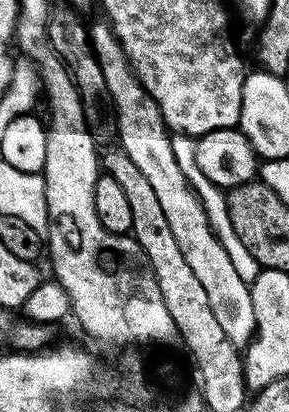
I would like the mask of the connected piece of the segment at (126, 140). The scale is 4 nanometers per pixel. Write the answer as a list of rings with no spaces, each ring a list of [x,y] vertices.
[[[102,23],[95,28],[91,27],[89,34],[106,83],[106,95],[112,105],[117,147],[124,154],[128,154],[128,158],[132,158],[136,170],[140,170],[140,174],[152,188],[156,202],[160,204],[163,220],[172,232],[172,238],[176,240],[184,262],[188,262],[192,274],[196,274],[196,282],[200,282],[204,294],[208,294],[212,315],[216,317],[216,322],[220,322],[228,342],[235,346],[245,345],[255,331],[250,284],[242,280],[240,274],[236,274],[232,258],[228,258],[221,240],[211,228],[210,217],[206,214],[201,198],[176,162],[176,154],[170,145],[171,137],[168,135],[166,123],[162,120],[158,103],[138,81],[133,68],[130,67],[130,59],[124,54],[114,32]]]

